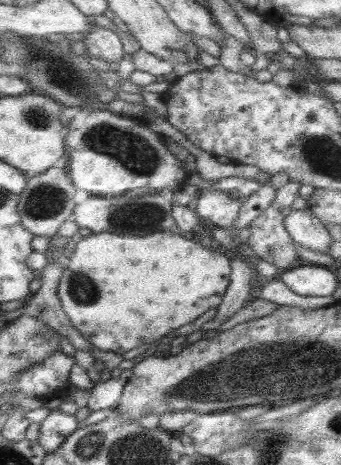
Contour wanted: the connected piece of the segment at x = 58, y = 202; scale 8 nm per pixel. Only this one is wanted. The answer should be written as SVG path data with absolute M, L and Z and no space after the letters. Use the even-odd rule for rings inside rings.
M51 166L40 175L25 180L19 194L16 210L21 227L33 236L48 237L56 235L56 231L65 220L70 219L75 205L75 190L66 172Z

